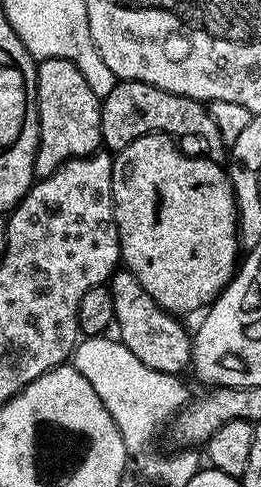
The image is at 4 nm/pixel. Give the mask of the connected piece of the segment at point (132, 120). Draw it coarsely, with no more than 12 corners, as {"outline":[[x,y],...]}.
{"outline":[[124,79],[101,101],[102,146],[192,135],[222,164],[228,148],[198,99]]}

